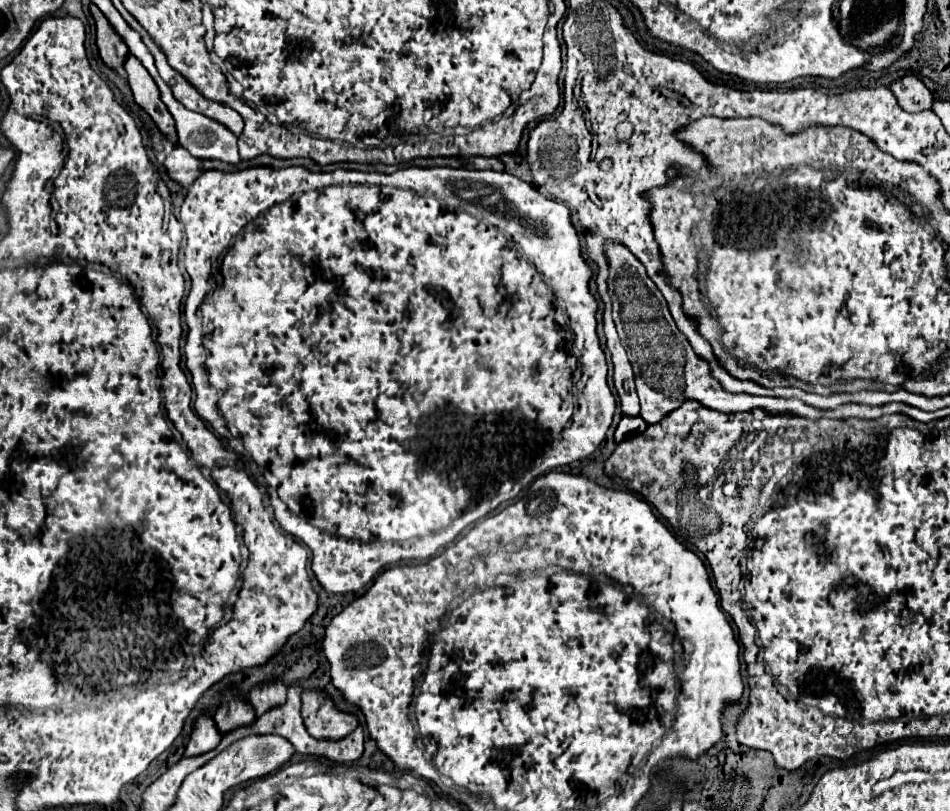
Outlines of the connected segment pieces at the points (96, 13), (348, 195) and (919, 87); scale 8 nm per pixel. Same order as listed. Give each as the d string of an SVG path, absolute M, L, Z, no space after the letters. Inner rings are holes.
M90 4L90 14L96 22L96 46L100 58L110 68L122 66L128 54L128 46L124 46L124 40L116 34L116 30L112 30L112 24L108 22L108 18L104 18L104 14L98 10L96 4Z
M252 166L234 172L206 170L192 186L188 186L180 218L186 228L184 266L192 280L192 290L184 308L184 316L188 320L186 324L190 326L184 350L186 368L192 374L192 384L196 390L194 408L214 428L214 432L224 438L238 456L244 458L244 454L240 454L242 438L244 448L262 470L266 484L272 486L282 500L280 504L272 504L276 522L284 532L298 538L312 550L312 572L326 592L362 592L364 586L388 570L386 566L428 560L440 548L450 544L464 528L488 516L502 502L514 500L538 476L590 456L604 440L604 434L612 424L616 398L608 386L608 366L596 336L596 300L588 290L592 272L580 254L580 240L570 220L570 210L564 204L542 196L524 180L508 172L448 166L410 166L394 174L358 170L314 174L304 166L290 166L284 170L274 170L268 166ZM578 366L582 366L582 374L574 382Z
M904 76L904 78L896 80L896 82L892 82L890 90L894 92L894 96L898 98L898 104L906 112L928 110L932 106L932 100L934 100L930 90L916 76Z

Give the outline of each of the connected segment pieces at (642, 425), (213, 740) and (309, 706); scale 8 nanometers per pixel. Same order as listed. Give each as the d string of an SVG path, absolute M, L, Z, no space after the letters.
M622 416L616 432L614 432L614 440L616 442L622 442L626 436L630 434L640 434L646 430L646 422L640 418L640 416Z
M202 712L192 726L192 734L190 734L190 742L186 746L184 756L198 756L204 754L208 750L212 750L218 742L220 742L222 734L212 718L210 712Z
M320 688L302 692L302 718L314 738L326 740L338 740L358 726L356 714L338 710L336 702Z

